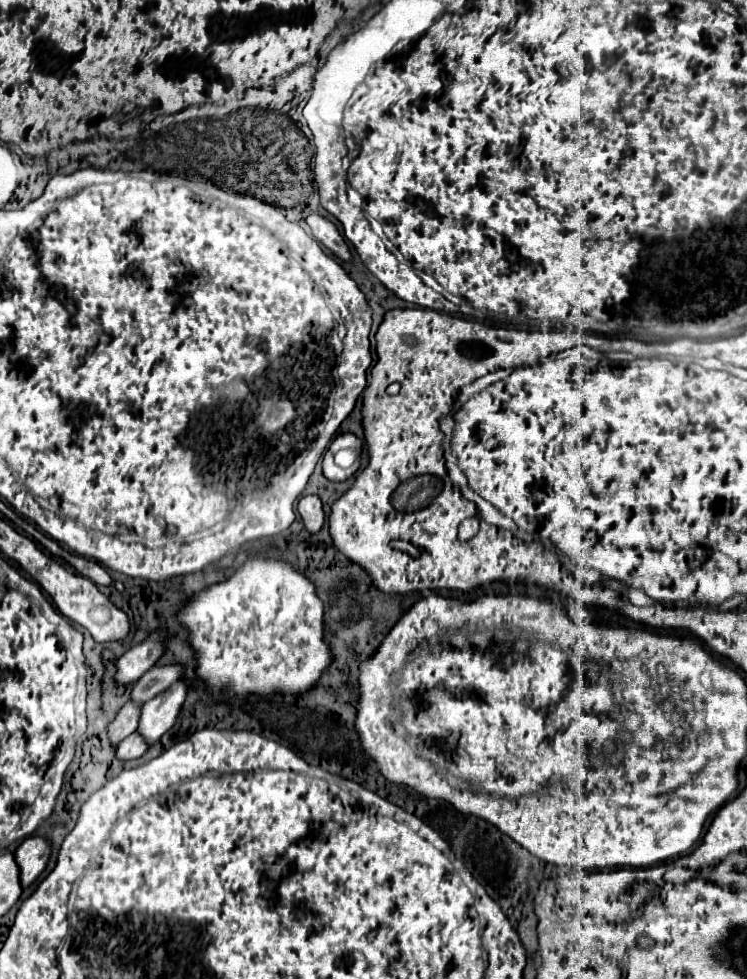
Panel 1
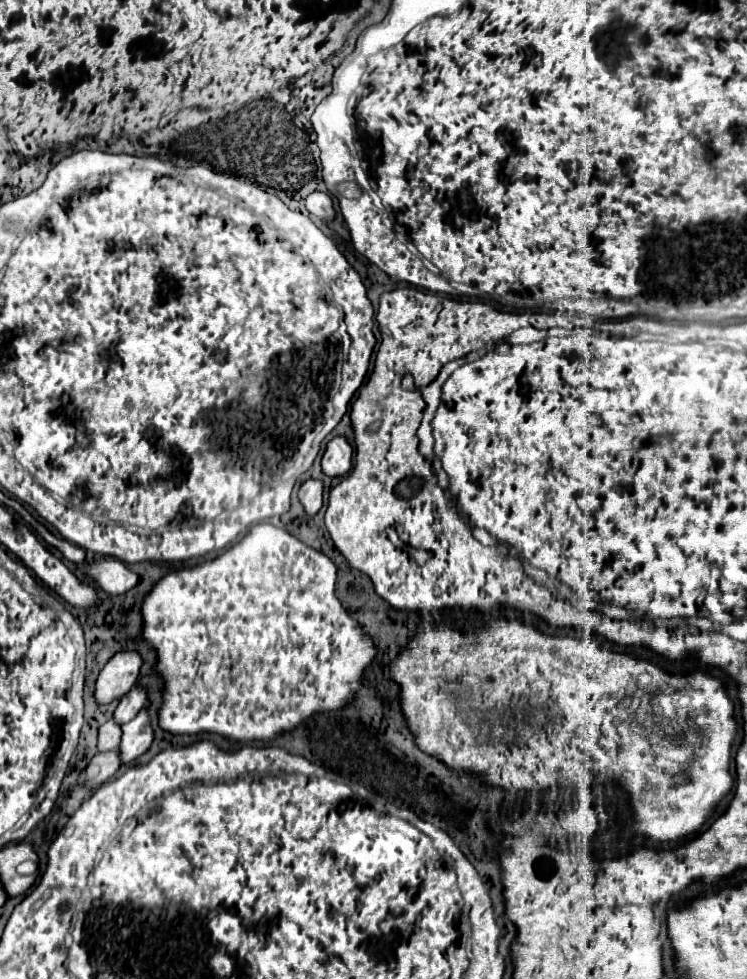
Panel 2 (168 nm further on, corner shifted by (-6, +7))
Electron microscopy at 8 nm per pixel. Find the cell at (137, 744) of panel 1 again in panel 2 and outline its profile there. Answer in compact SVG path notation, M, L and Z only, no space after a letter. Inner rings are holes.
M117 750L111 752L101 752L97 756L93 756L93 760L89 762L89 766L85 768L85 772L81 774L81 780L87 786L95 786L101 784L105 780L109 780L121 766L121 756Z

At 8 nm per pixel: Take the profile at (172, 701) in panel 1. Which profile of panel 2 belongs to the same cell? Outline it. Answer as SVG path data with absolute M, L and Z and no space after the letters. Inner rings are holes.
M143 708L131 722L121 726L123 736L119 744L121 762L127 764L135 760L137 756L145 754L153 744L153 728L151 728L151 716L149 708Z

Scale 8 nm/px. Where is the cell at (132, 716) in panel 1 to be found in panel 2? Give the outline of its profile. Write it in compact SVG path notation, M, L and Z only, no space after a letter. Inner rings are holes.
M109 720L105 722L101 728L99 728L99 752L105 752L105 750L117 750L119 748L119 742L121 742L121 726L115 722L115 720Z

